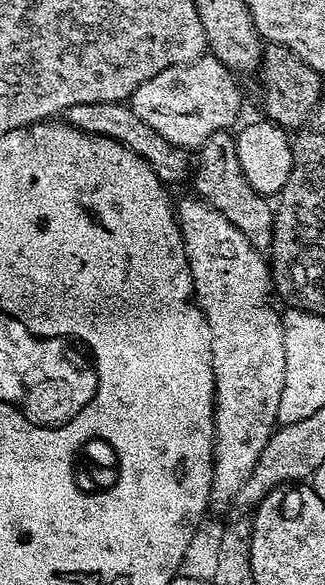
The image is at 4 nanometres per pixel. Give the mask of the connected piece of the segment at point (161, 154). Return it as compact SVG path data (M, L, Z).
M80 102L80 106L68 106L64 113L65 123L70 124L76 130L87 132L87 134L96 134L97 136L107 136L132 150L167 185L173 186L177 180L187 179L188 173L192 168L192 160L188 157L187 149L177 148L168 138L162 138L144 122L140 122L136 110L132 110L129 103L126 102Z

